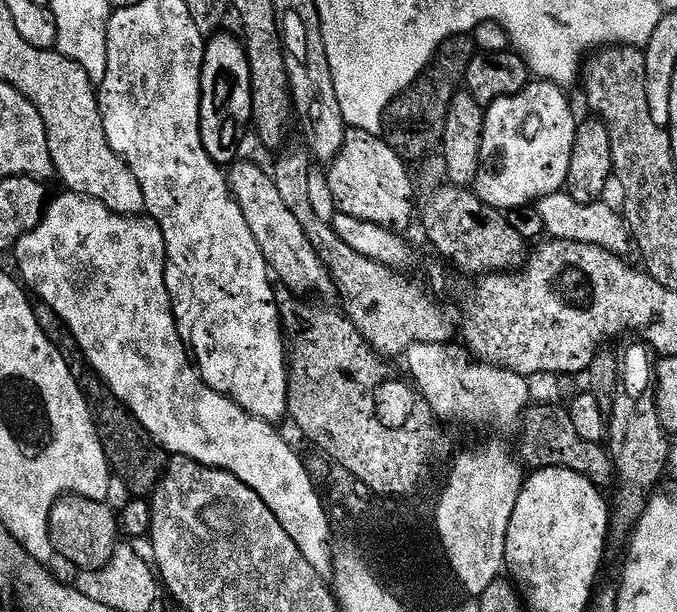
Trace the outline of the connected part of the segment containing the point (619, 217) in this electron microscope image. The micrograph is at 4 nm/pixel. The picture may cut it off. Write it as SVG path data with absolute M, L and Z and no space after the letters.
M566 192L551 193L538 201L538 216L549 237L557 240L575 241L600 246L614 255L629 259L637 255L636 243L623 215L604 202L590 204Z

